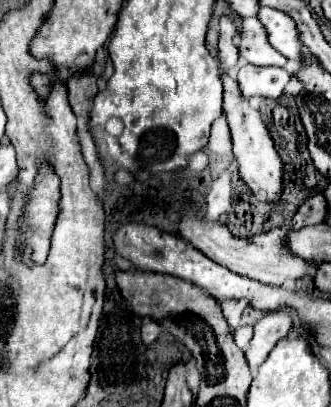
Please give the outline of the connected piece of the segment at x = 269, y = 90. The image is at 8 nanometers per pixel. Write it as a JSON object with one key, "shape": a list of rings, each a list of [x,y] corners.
{"shape":[[[245,64],[239,68],[237,84],[239,92],[243,92],[243,98],[263,96],[263,98],[279,98],[285,84],[289,82],[289,72],[285,68],[261,68]]]}

